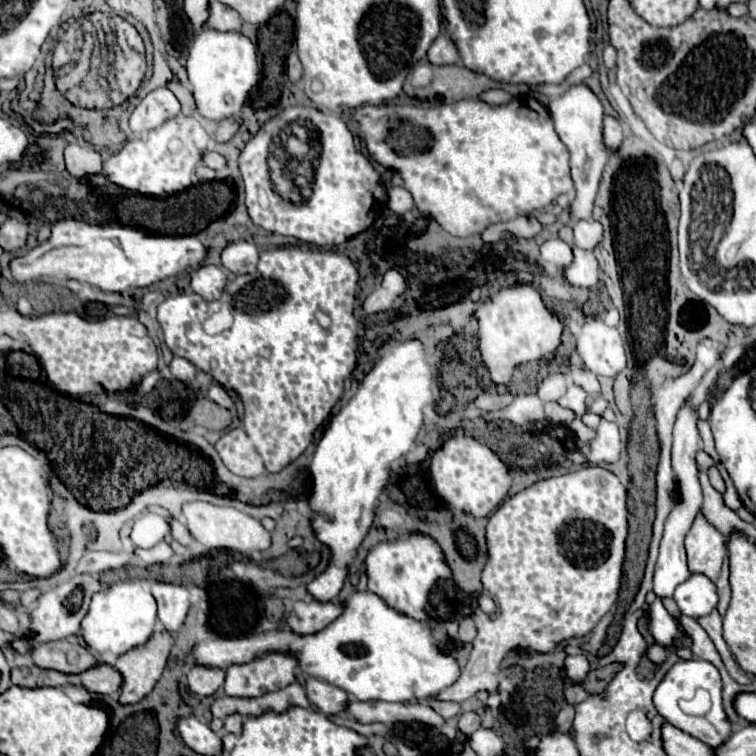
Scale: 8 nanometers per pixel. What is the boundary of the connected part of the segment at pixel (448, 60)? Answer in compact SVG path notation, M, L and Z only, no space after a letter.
M437 36L433 46L427 52L427 60L435 66L443 66L443 64L457 64L459 62L459 54L457 48L453 46L453 42L449 42L447 36Z

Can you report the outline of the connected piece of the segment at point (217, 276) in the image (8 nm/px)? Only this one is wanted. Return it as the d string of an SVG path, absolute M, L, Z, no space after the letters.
M205 264L191 274L191 288L209 302L221 298L225 282L227 282L225 272L213 264Z

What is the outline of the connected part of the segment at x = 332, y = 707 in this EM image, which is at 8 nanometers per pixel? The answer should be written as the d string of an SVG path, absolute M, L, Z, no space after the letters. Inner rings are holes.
M307 678L305 680L305 692L309 696L309 700L323 712L323 714L337 714L337 712L343 712L349 698L347 694L329 684L329 682L323 682L323 680L317 680L317 678Z

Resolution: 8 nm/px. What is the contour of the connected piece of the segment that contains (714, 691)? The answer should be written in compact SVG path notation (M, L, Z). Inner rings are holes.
M679 660L673 664L653 692L653 706L669 724L677 726L679 730L691 734L711 748L725 742L733 730L723 710L721 676L717 668L705 660Z

